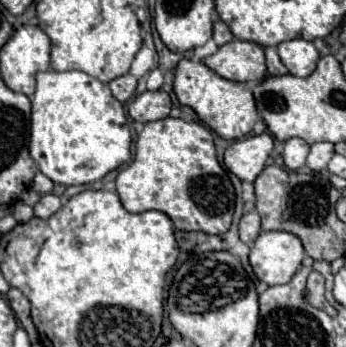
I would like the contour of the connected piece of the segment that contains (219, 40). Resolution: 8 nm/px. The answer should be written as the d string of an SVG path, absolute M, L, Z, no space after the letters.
M218 19L218 21L214 23L214 35L212 35L212 39L216 41L216 45L224 45L224 43L232 41L232 39L234 39L234 35L230 33L228 25L226 25L226 23L222 23L222 21Z

